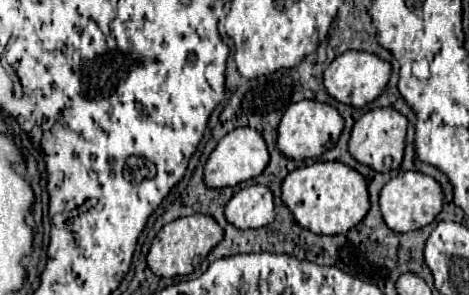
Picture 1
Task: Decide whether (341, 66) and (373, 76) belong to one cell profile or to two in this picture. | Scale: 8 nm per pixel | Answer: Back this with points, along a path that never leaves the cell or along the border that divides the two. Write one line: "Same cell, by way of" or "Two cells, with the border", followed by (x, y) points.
Same cell, by way of (357, 74)

